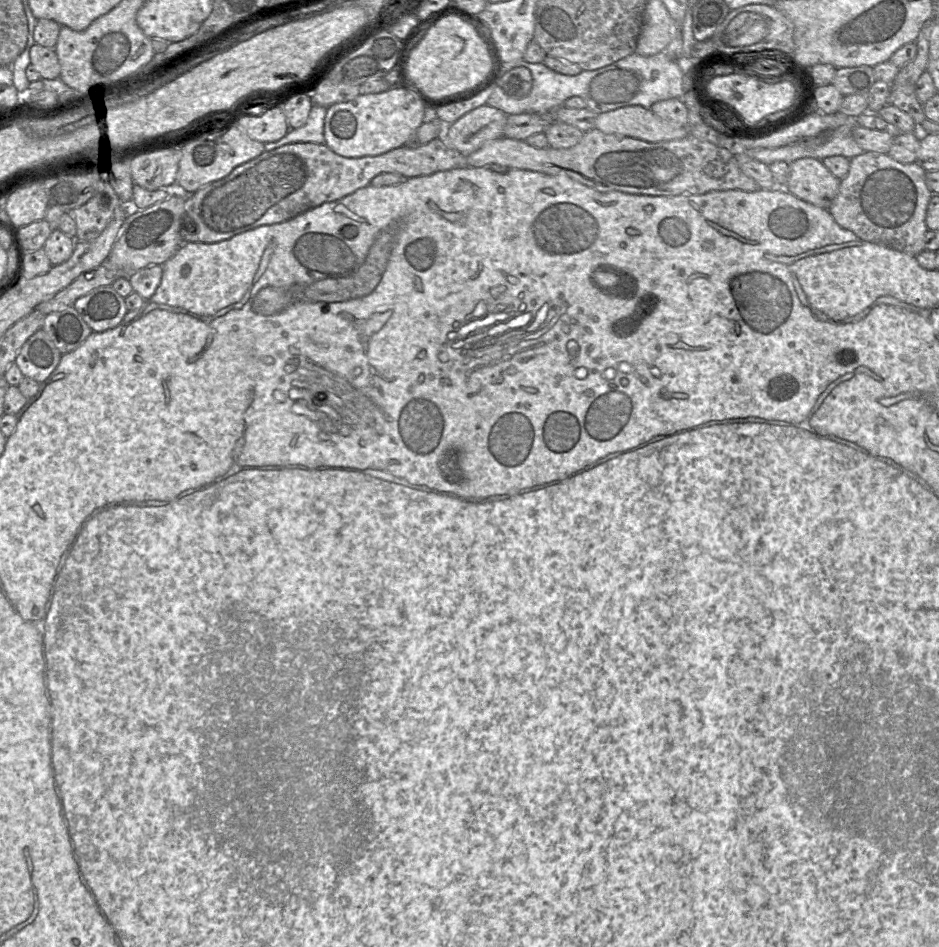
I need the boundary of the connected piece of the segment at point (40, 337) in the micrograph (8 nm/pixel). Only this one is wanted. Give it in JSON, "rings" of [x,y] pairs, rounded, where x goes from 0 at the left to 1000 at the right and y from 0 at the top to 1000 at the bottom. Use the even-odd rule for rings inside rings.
{"rings":[[[46,348],[35,353],[20,370],[15,383],[26,398],[48,403],[61,389],[66,373]]]}

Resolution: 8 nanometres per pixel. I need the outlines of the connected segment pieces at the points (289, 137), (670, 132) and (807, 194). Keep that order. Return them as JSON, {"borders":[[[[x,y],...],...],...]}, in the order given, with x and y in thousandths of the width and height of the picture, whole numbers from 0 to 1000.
{"borders":[[[[333,111],[326,130],[316,136],[308,136],[308,139],[294,150],[281,152],[282,161],[290,159],[305,152],[335,151],[346,152],[345,128],[348,114]]],[[[682,111],[637,120],[634,136],[689,150],[722,148],[734,143],[733,134],[710,129],[698,121],[692,114]]],[[[852,167],[840,172],[837,201],[868,218],[882,221],[892,204],[895,189],[869,167]]]]}

